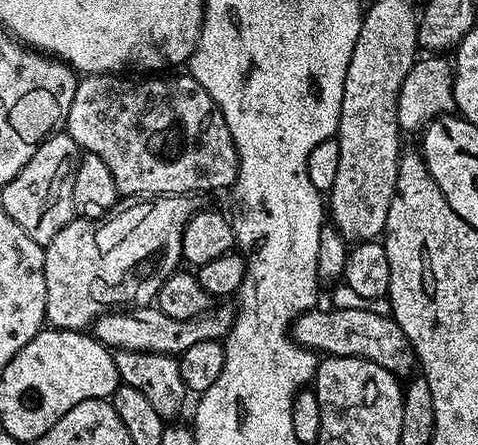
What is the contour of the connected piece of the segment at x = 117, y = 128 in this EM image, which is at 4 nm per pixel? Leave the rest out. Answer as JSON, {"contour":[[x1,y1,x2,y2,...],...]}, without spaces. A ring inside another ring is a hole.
{"contour":[[116,73,106,75,85,75,77,82,74,101,70,105,66,116,66,133,74,137,74,141,85,152,97,154,106,163,106,168,114,177,114,185,117,186,119,194,126,197,155,197,159,195,188,195,192,191,220,191,223,187,231,188,236,181,238,173,238,157,234,149,234,141,230,137,230,129,226,129,226,121,222,117,216,102,198,85,191,74,172,75,169,79,164,77,121,77]]}

